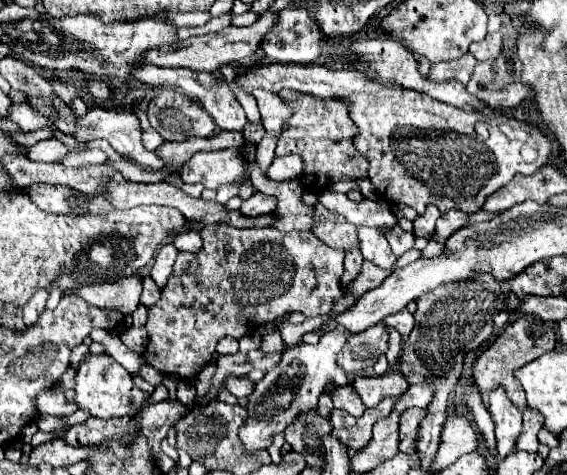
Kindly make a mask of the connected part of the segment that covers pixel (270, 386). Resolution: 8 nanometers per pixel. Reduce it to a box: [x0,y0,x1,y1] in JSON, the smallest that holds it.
[240,326,350,452]

